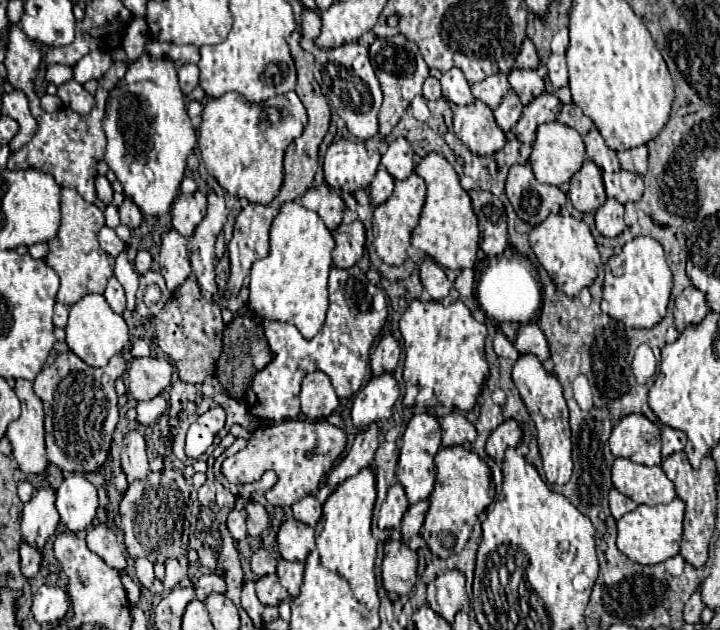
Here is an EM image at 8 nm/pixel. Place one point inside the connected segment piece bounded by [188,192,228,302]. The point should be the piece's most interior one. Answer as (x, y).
(201, 246)

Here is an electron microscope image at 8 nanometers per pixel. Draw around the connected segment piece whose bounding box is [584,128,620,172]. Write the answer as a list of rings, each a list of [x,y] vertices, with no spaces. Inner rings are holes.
[[[592,128],[592,130],[584,136],[584,144],[586,144],[586,156],[588,156],[602,172],[618,172],[618,170],[620,170],[616,152],[612,152],[612,150],[604,144],[604,138],[600,136],[600,132],[596,132],[596,128]]]

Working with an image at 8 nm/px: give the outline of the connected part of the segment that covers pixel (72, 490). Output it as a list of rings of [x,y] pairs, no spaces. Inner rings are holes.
[[[70,474],[56,492],[56,508],[60,522],[70,532],[86,530],[94,522],[98,508],[94,484],[90,484],[82,474]]]

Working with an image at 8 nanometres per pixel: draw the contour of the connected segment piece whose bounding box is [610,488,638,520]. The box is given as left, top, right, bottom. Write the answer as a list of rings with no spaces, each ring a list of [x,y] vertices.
[[[616,488],[610,490],[610,512],[612,512],[612,516],[614,516],[616,520],[620,520],[624,514],[632,512],[636,506],[638,506],[638,504],[636,504],[634,500],[630,500],[628,496],[620,494]]]

